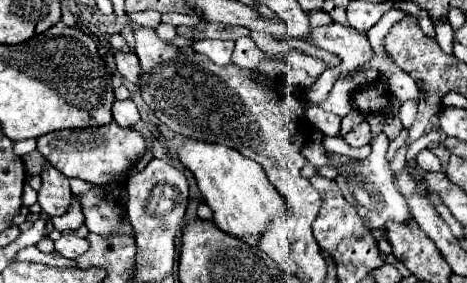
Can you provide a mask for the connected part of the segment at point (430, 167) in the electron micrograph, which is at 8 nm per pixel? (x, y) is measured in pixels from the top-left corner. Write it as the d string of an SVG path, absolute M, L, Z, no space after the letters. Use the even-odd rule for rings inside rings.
M424 149L419 152L419 155L417 155L417 163L419 163L419 167L425 169L425 171L433 171L433 173L435 173L435 171L441 169L439 159L437 159L429 149Z

